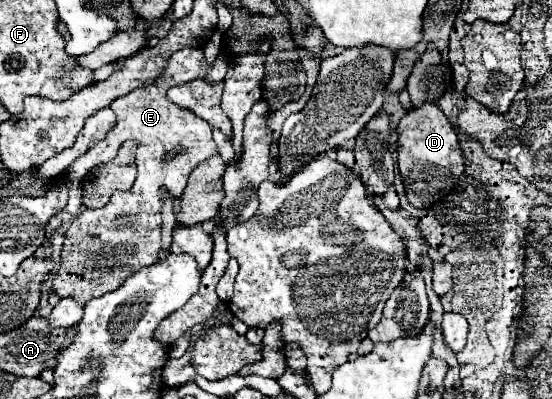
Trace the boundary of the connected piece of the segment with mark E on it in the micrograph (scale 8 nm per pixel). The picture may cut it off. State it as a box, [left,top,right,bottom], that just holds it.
[52,47,228,305]

